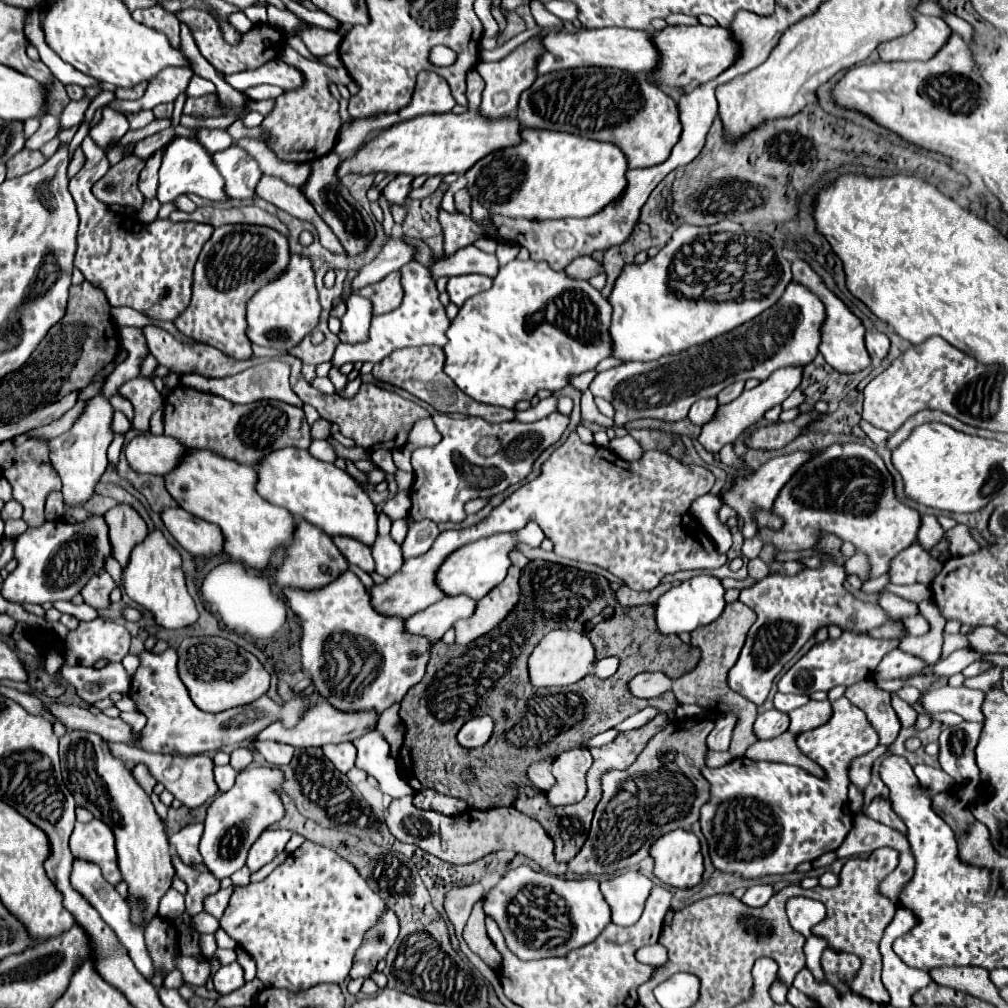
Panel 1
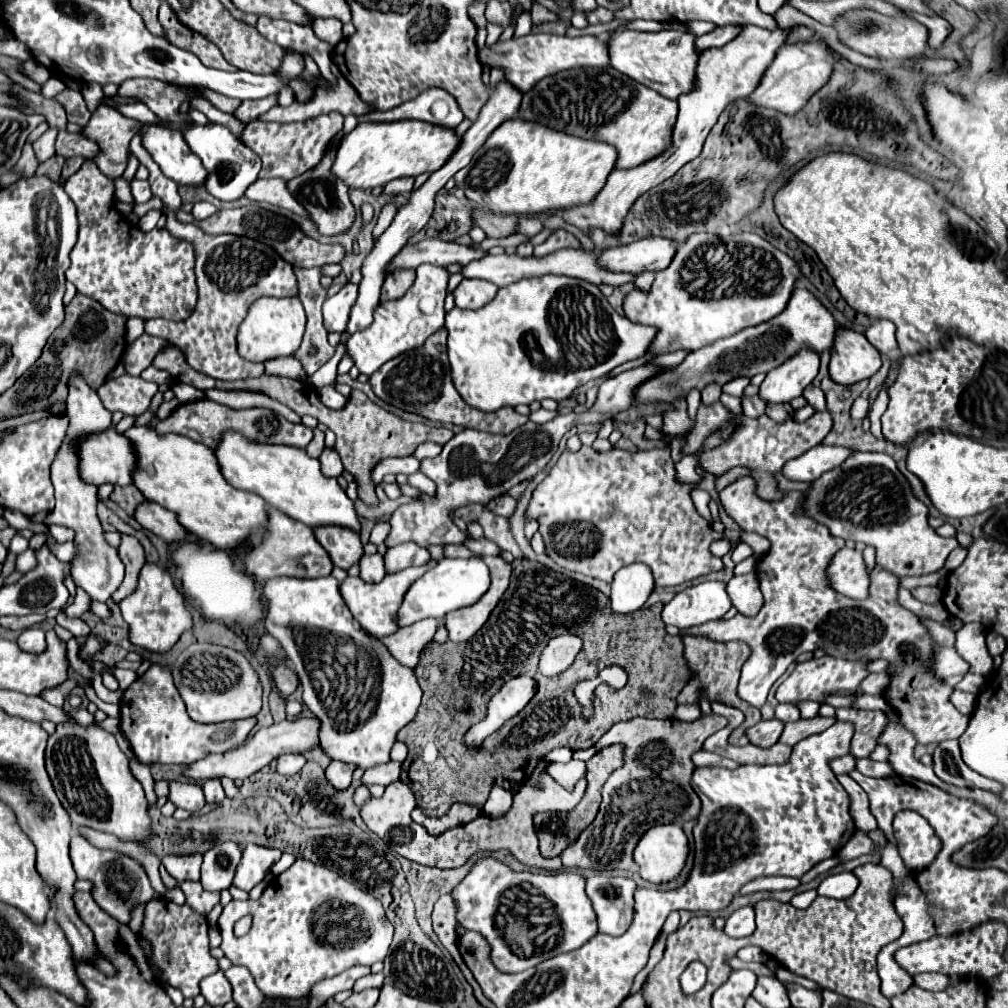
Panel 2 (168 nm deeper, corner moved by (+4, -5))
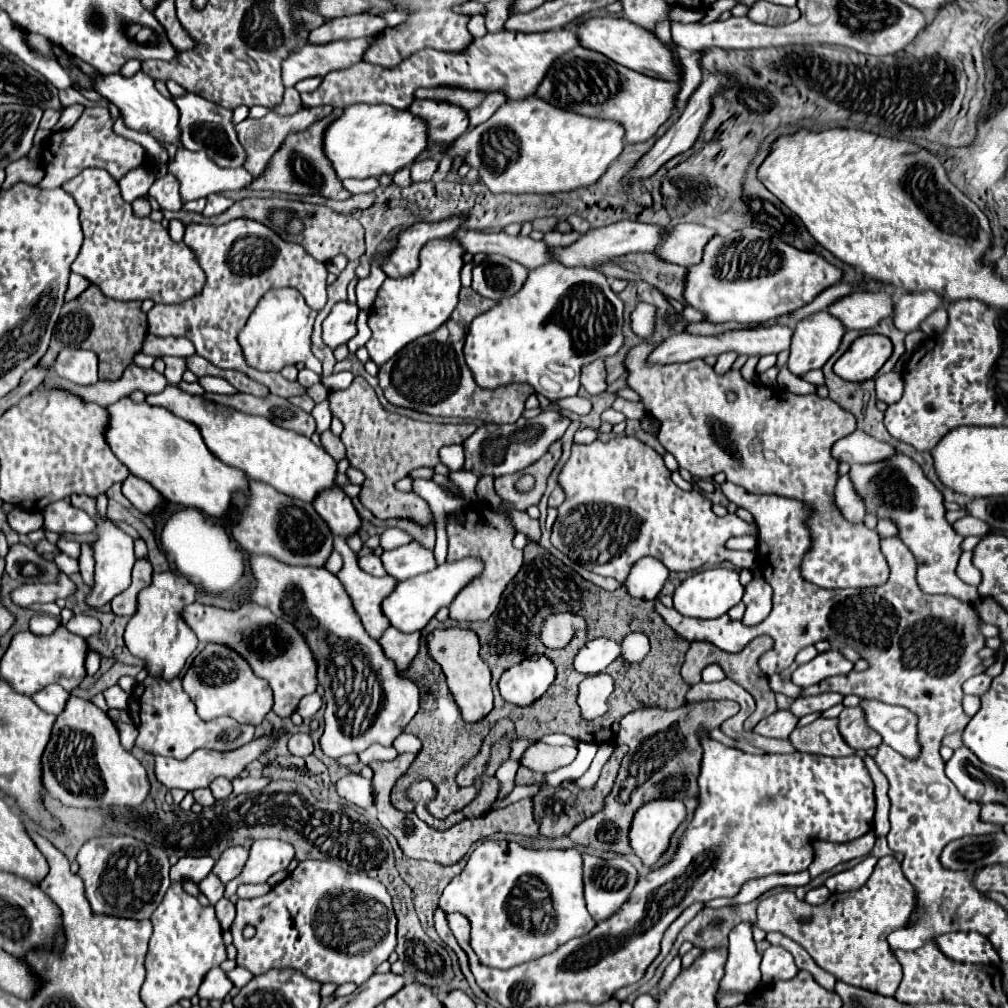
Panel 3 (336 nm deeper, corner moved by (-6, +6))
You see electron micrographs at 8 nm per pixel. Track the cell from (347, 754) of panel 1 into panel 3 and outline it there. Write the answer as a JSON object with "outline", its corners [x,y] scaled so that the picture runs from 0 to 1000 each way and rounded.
{"outline":[[[346,766],[344,770],[336,772],[332,776],[332,782],[334,782],[334,788],[338,792],[342,792],[344,796],[354,798],[358,802],[362,802],[362,800],[366,800],[370,796],[370,790],[368,790],[368,774],[360,772],[354,766]]]}

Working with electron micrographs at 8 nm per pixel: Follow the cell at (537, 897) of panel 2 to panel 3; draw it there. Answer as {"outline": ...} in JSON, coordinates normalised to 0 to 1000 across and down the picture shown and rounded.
{"outline":[[[479,833],[459,865],[443,877],[436,899],[465,911],[467,938],[475,952],[497,962],[537,950],[590,919],[578,889],[578,851],[570,841],[525,843],[513,835]]]}

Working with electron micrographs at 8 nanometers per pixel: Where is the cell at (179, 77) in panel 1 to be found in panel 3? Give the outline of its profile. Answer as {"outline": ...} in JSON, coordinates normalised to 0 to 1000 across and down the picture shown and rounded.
{"outline":[[[84,107],[80,117],[68,129],[53,131],[43,147],[43,167],[45,177],[39,183],[41,187],[57,187],[66,179],[78,175],[84,167],[104,167],[114,179],[124,175],[130,167],[144,163],[144,149],[118,133],[112,131],[112,117],[106,107]]]}

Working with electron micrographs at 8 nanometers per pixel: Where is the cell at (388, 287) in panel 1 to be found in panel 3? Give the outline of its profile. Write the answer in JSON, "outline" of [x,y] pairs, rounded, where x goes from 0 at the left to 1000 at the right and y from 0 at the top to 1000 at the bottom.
{"outline":[[[443,218],[443,222],[412,222],[404,226],[400,232],[396,232],[394,246],[380,268],[384,268],[386,276],[402,276],[410,272],[416,266],[418,246],[426,238],[436,236],[439,232],[447,232],[451,228],[453,226],[451,222],[447,222],[447,218]]]}

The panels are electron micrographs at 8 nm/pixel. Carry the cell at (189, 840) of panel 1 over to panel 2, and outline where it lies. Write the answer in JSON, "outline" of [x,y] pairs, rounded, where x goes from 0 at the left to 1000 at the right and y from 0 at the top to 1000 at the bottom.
{"outline":[[[166,848],[162,850],[162,858],[166,866],[176,874],[197,874],[197,862],[199,862],[199,848]]]}

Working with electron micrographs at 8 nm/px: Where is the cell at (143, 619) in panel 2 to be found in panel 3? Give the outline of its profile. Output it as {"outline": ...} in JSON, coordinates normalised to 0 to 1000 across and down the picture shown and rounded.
{"outline":[[[166,565],[152,569],[152,577],[142,583],[136,591],[136,607],[130,611],[124,625],[124,639],[130,649],[144,655],[144,661],[150,671],[162,671],[170,675],[178,671],[184,661],[184,655],[195,643],[195,631],[189,627],[182,615],[182,603],[193,597],[195,583],[180,569]]]}

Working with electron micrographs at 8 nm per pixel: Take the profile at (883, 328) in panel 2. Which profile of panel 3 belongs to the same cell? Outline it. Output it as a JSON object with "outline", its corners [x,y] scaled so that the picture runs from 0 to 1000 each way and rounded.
{"outline":[[[888,290],[888,302],[886,302],[886,321],[894,329],[906,329],[912,325],[912,321],[934,304],[934,298],[928,290],[916,290],[916,292],[902,292],[902,290]]]}

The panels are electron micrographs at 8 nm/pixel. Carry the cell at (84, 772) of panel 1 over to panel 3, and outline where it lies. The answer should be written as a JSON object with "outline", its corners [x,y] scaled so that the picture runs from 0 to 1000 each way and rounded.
{"outline":[[[68,690],[64,704],[57,710],[57,716],[51,726],[51,734],[43,748],[43,778],[47,778],[47,786],[61,794],[64,800],[72,802],[134,802],[142,798],[150,786],[150,776],[146,772],[146,764],[140,760],[140,756],[126,746],[118,736],[118,724],[112,718],[112,714],[98,704],[94,698],[90,698],[84,692]]]}

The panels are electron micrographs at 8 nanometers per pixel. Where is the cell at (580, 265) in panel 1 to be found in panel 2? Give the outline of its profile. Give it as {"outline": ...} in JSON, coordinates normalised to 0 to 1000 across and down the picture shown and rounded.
{"outline":[[[642,235],[624,243],[600,247],[594,261],[604,269],[636,271],[636,269],[658,269],[668,259],[674,241],[662,235]]]}

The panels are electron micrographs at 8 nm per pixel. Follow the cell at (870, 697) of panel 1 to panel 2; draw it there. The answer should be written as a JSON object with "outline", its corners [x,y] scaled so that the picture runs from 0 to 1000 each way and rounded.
{"outline":[[[836,701],[830,703],[828,707],[830,715],[840,715],[846,717],[848,721],[848,729],[844,733],[844,749],[846,751],[862,751],[864,745],[868,743],[868,735],[874,729],[874,725],[878,723],[880,711],[874,705],[850,705],[844,701]]]}

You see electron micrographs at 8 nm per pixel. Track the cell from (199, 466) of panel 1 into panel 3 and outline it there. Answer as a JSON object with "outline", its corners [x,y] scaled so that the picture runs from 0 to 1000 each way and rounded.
{"outline":[[[128,395],[106,403],[106,407],[110,413],[106,438],[114,452],[130,466],[132,472],[146,476],[170,500],[195,504],[209,514],[223,514],[229,504],[229,492],[233,488],[247,486],[247,474],[243,468],[221,460],[213,450],[209,450],[191,419],[170,411],[162,403],[156,405],[146,399],[134,401]]]}

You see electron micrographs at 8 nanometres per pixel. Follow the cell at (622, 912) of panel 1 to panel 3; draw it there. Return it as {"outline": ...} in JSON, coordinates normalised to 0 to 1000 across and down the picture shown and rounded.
{"outline":[[[578,847],[578,865],[580,865],[578,867],[580,895],[582,895],[582,901],[590,915],[602,913],[610,905],[614,905],[614,901],[622,895],[624,887],[628,885],[628,881],[632,877],[632,871],[634,871],[628,857],[622,855],[620,849],[616,849],[616,847],[612,847],[608,851],[594,851],[594,849],[586,849],[586,847]]]}

